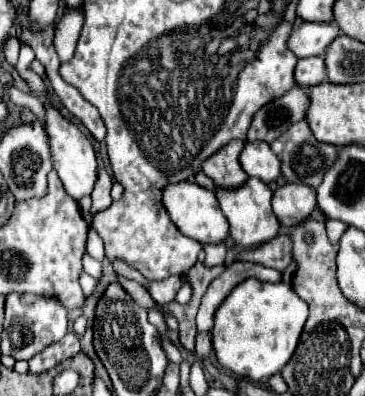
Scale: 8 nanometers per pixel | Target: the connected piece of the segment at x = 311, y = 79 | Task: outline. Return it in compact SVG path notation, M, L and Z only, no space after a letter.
M315 56L315 58L303 58L297 62L295 66L295 84L301 88L311 88L325 82L325 74L323 74L323 58Z

